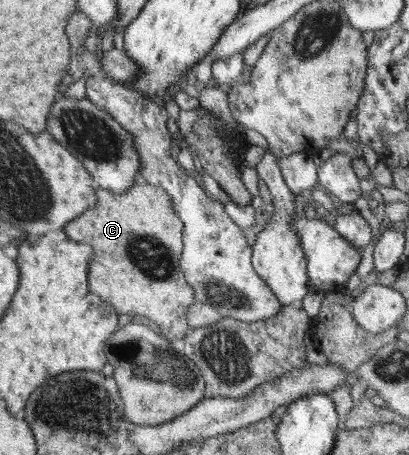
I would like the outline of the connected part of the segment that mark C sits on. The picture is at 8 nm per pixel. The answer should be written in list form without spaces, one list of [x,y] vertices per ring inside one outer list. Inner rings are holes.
[[[142,180],[135,182],[135,184],[126,191],[126,194],[114,194],[112,191],[96,187],[96,196],[98,197],[96,209],[88,209],[87,211],[84,211],[78,218],[70,221],[62,230],[62,232],[66,234],[68,240],[78,243],[86,242],[86,244],[94,248],[94,262],[89,264],[88,271],[88,282],[90,282],[89,289],[92,290],[94,294],[98,294],[98,290],[100,290],[100,298],[103,298],[106,302],[113,305],[121,317],[127,317],[127,319],[129,319],[135,314],[138,314],[138,316],[146,316],[146,318],[149,318],[149,320],[152,320],[154,324],[159,326],[162,331],[161,333],[166,339],[171,341],[174,340],[174,338],[184,338],[188,331],[191,330],[188,324],[186,311],[192,303],[196,302],[196,300],[194,289],[186,280],[181,267],[180,257],[184,248],[182,241],[183,222],[174,210],[171,196],[164,189],[159,189],[158,187],[143,182]]]

